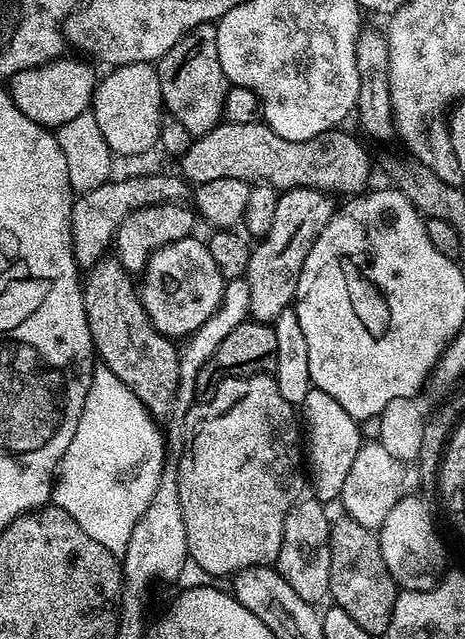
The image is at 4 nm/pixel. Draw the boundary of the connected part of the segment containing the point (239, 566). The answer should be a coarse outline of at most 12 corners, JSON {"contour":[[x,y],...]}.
{"contour":[[270,373],[183,421],[189,558],[278,562],[304,487],[300,423]]}

